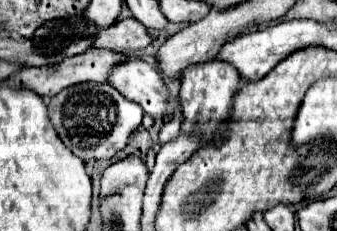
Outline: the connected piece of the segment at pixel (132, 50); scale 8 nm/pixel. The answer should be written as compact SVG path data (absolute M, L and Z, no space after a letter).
M135 18L119 20L119 24L101 30L95 40L93 48L107 48L119 54L139 54L139 50L151 44L151 36L143 24L137 24Z

